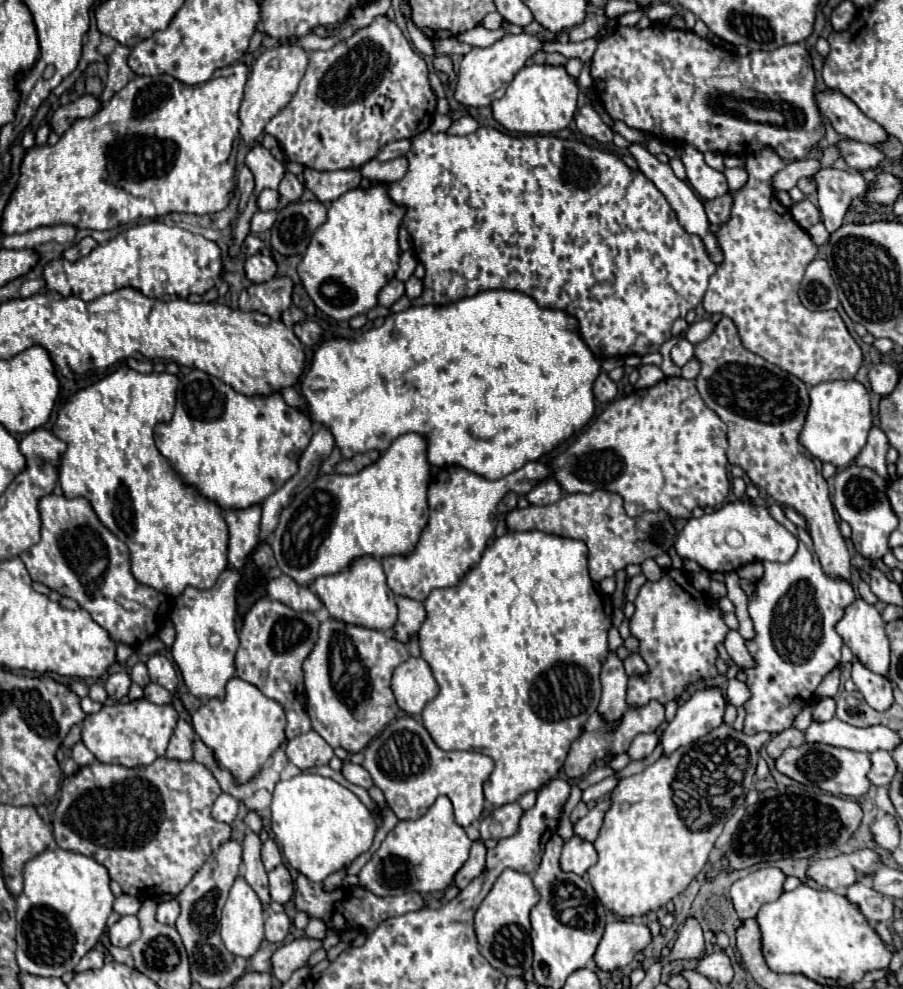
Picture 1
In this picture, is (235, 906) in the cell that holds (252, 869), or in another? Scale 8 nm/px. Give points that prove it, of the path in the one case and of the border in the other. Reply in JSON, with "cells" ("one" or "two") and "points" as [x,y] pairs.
{"cells":"two","points":[[241,876],[256,892],[266,913]]}

